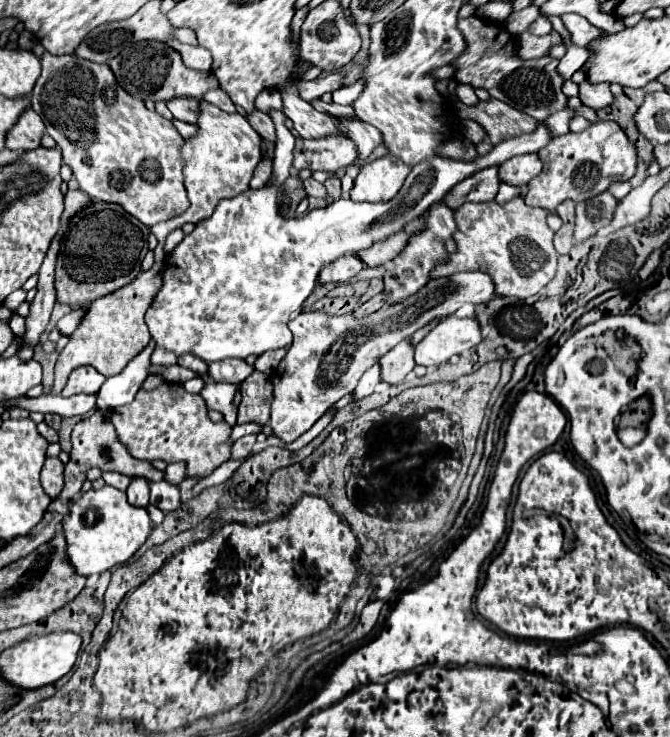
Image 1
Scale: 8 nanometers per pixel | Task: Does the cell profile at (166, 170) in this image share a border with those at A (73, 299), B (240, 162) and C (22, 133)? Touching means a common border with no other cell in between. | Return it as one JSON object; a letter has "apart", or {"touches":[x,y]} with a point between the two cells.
{"A":{"touches":[129,213]},"B":{"touches":[184,187]},"C":{"touches":[39,116]}}

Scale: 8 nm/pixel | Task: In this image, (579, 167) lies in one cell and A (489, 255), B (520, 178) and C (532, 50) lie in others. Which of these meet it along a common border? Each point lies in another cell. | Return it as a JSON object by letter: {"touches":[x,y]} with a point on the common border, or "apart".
{"A":{"touches":[534,206]},"B":{"touches":[540,170]},"C":"apart"}

